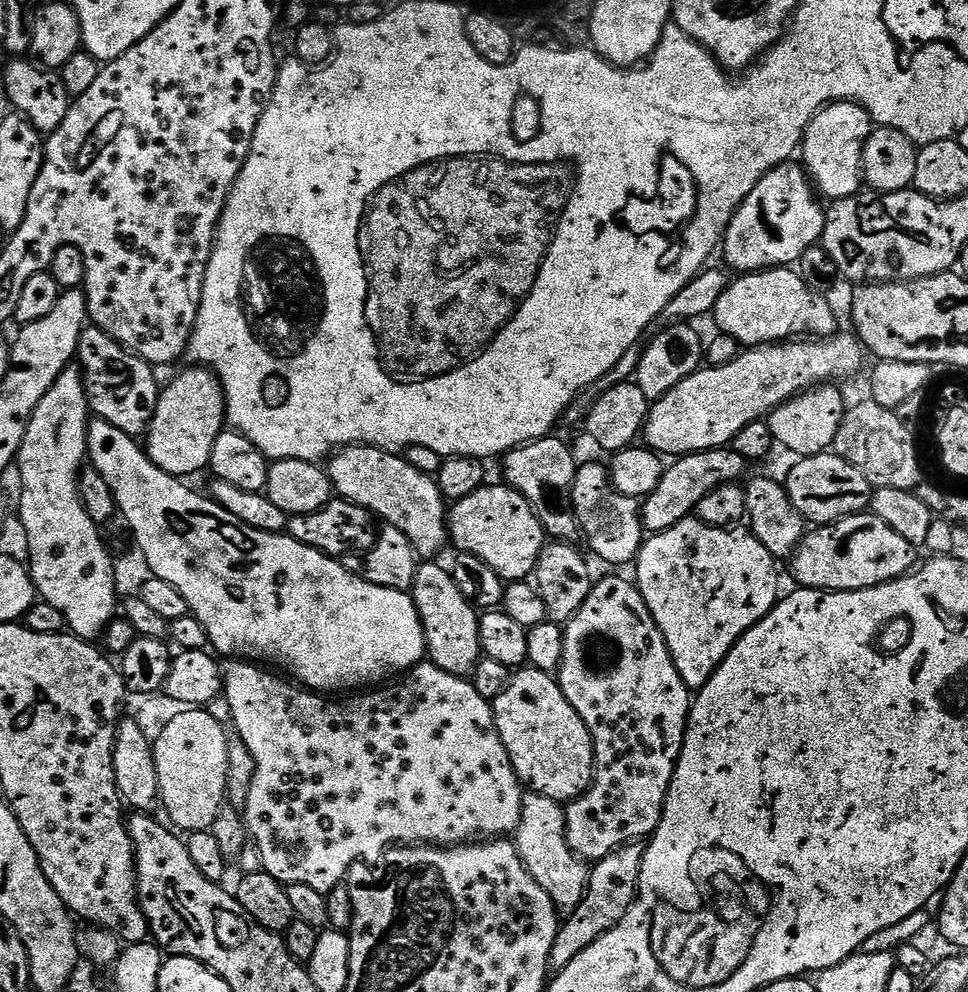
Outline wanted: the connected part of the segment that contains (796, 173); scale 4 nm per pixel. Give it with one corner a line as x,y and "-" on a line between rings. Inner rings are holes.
789,162
771,168
732,215
722,237
723,263
733,273
751,274
803,261
805,250
819,245
824,235
826,212
823,207
820,209
819,203
818,193
799,163

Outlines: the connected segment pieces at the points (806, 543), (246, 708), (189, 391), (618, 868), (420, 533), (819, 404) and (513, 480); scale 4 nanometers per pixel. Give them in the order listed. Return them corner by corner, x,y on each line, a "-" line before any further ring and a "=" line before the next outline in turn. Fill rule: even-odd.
861,514
837,520
831,527
813,527
800,541
790,565
795,583
801,588
821,588
824,593
857,592
908,575
917,563
912,552
914,545
902,534
894,534
882,518
=
240,658
229,659
222,668
224,673
222,696
228,703
230,723
232,722
237,734
240,735
237,736
239,743
248,748
256,763
252,782
248,788
247,803
242,809
243,818
247,823
247,833
254,842
256,839
256,848
260,851
261,862
264,863
261,864
263,871
269,872
278,883
285,886
289,884
310,886
319,892
332,894
339,884
341,887
342,881
357,865
361,862
368,866
375,864
393,846
399,844
459,846
477,838
504,838
515,833
520,827
525,789
516,775
514,766
506,754
506,746
496,729
489,697
478,694
475,683
469,682
465,677
450,674
431,662
421,662
409,668
403,678
377,687
373,691
377,691
373,696
352,694
349,695
352,696
349,700
340,700
344,698
325,698
300,686
291,688
286,681
279,680
278,677
271,676
260,668
263,667
=
190,366
170,384
164,384
156,413
146,433
146,451
166,474
189,478
209,467
214,442
226,428
224,388
219,377
204,366
=
635,840
622,845
618,850
606,854
606,858
595,861
591,865
588,874
588,887
584,889
584,896
577,908
567,913
566,919
558,930
558,938
554,938
554,950
550,952
552,968
559,970
570,966
590,942
598,942
602,934
614,930
622,918
630,910
630,906
636,900
640,892
640,875
642,874
642,862
644,861
645,845
=
353,444
339,449
327,461
326,471
339,499
362,506
389,528
402,530
421,557
439,557
436,555
443,550
444,544
446,548
450,537
446,501
439,483
424,472
414,470
403,455
367,444
=
831,383
821,384
792,397
779,408
773,408
767,417
773,441
777,445
784,444
798,458
817,456
831,449
835,445
838,426
842,426
846,411
844,396
837,388
837,385
=
549,434
540,440
532,440
529,444
520,444
517,448
510,449
504,453
502,463
505,476
503,479
508,487
515,488
527,498
549,537
559,537
556,535
573,515
572,487
578,467
577,453
566,441
559,440
556,434

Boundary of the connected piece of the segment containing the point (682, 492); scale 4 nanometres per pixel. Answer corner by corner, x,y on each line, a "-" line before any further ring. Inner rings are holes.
728,446
711,448
708,452
689,452
686,456
673,459
665,467
664,476
656,489
642,501
640,520
644,524
645,533
665,532
679,520
689,519
695,513
698,502
706,498
706,494
710,494
715,488
721,488
724,484
739,481
744,468
744,459

